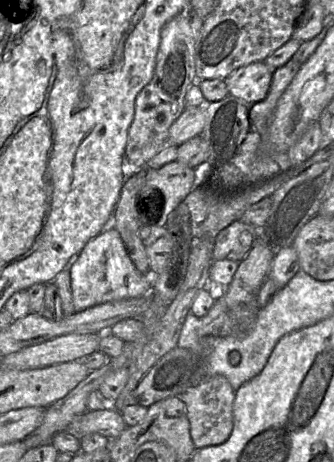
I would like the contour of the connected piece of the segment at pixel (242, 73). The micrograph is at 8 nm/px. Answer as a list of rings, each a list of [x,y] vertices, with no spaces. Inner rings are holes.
[[[265,61],[240,67],[225,79],[229,95],[248,106],[260,102],[267,96],[273,73]]]

